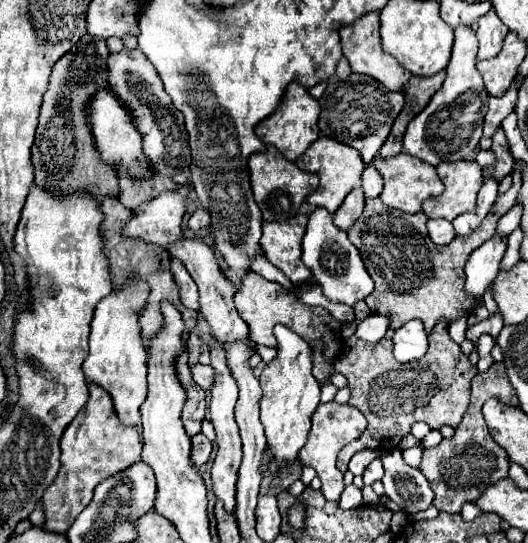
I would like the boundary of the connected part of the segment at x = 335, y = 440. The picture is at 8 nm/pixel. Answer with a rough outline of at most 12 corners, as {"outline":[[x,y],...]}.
{"outline":[[351,405],[315,409],[303,465],[317,471],[327,501],[345,489],[339,451],[367,429]]}

